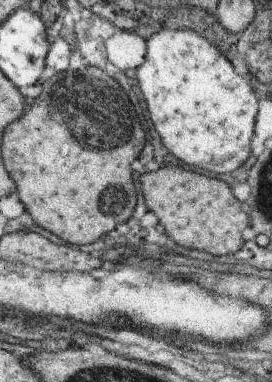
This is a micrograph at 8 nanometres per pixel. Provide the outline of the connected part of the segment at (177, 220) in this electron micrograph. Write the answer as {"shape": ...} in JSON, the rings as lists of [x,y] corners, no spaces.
{"shape":[[[162,166],[156,172],[144,174],[140,180],[148,210],[160,218],[160,224],[176,242],[188,248],[206,250],[214,256],[234,254],[242,248],[242,232],[250,224],[250,216],[246,214],[245,204],[242,206],[238,202],[228,184],[222,180],[208,178],[204,174],[200,176],[198,172],[182,166]]]}

